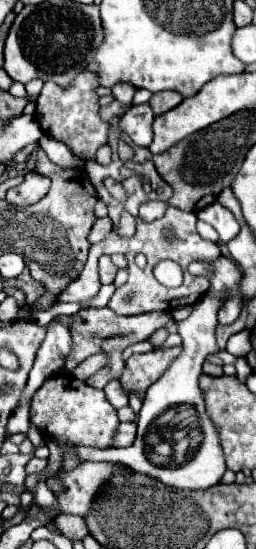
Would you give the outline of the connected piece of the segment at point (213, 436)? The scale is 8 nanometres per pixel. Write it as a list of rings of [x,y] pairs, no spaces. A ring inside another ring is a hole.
[[[207,292],[199,302],[193,304],[193,312],[189,318],[179,322],[179,334],[183,338],[183,352],[173,360],[173,364],[165,370],[165,374],[147,390],[147,396],[143,400],[143,408],[139,412],[137,424],[139,424],[139,434],[135,442],[129,448],[87,448],[87,446],[75,446],[75,454],[85,462],[121,462],[133,470],[139,470],[151,478],[159,478],[163,484],[173,486],[173,488],[187,488],[187,490],[205,490],[221,482],[225,468],[225,456],[219,444],[219,434],[215,426],[207,420],[205,412],[205,400],[199,390],[197,378],[201,376],[201,364],[203,360],[211,354],[217,352],[215,344],[215,328],[217,328],[217,312],[227,300],[227,292]]]

